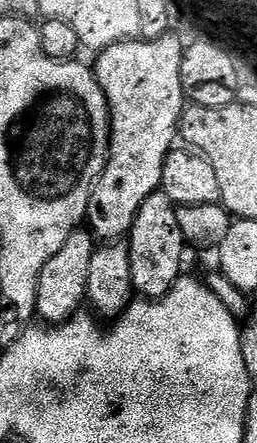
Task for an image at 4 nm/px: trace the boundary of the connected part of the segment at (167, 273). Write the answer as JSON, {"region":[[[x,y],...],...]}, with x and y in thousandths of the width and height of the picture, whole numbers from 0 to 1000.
{"region":[[[619,427],[588,436],[572,454],[556,454],[541,481],[518,494],[494,546],[510,571],[521,659],[580,679],[630,675],[654,657],[669,657],[689,632],[708,628],[704,591],[720,585],[720,567],[728,569],[712,517],[696,517],[689,467],[642,431]]]}

